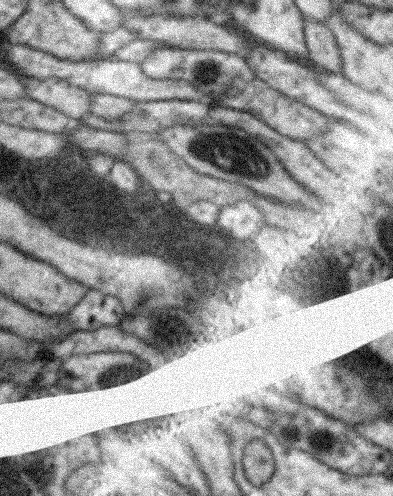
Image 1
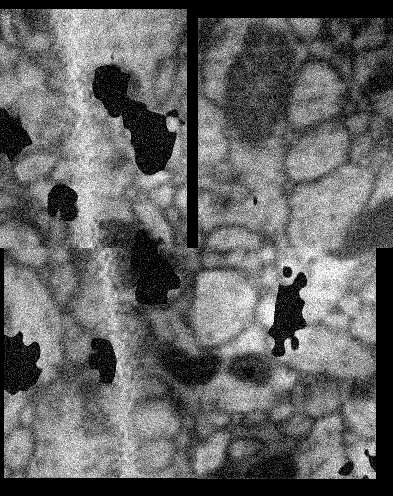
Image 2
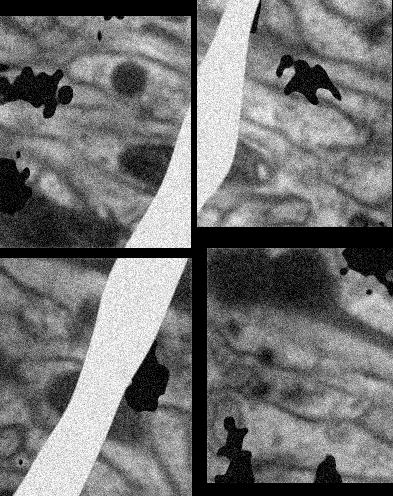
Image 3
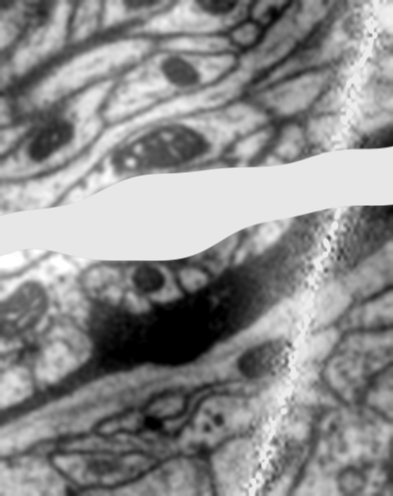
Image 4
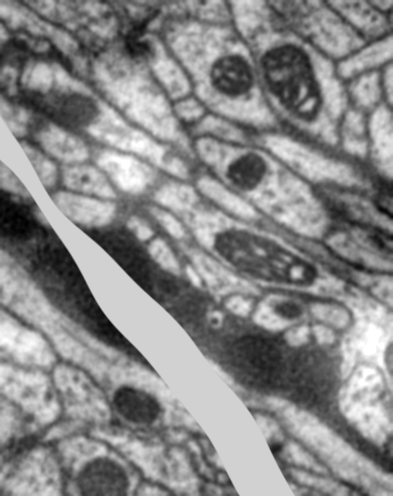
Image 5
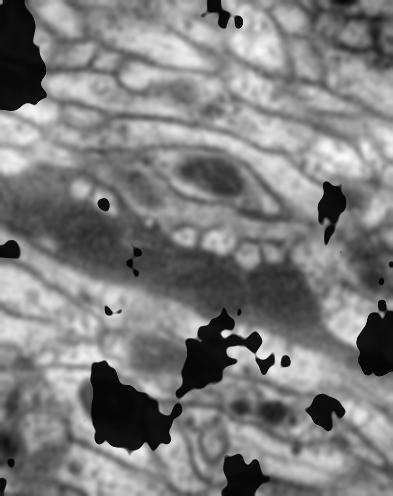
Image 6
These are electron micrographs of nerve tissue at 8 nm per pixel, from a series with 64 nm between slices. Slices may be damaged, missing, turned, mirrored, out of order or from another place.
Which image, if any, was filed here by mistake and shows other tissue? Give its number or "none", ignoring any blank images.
2

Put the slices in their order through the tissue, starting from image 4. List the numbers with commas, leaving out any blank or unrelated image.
4, 5, 3, 1, 6

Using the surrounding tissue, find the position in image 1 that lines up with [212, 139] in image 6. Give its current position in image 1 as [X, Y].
[231, 117]

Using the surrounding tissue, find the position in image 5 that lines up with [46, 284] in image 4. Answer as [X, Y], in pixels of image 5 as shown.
[389, 337]

